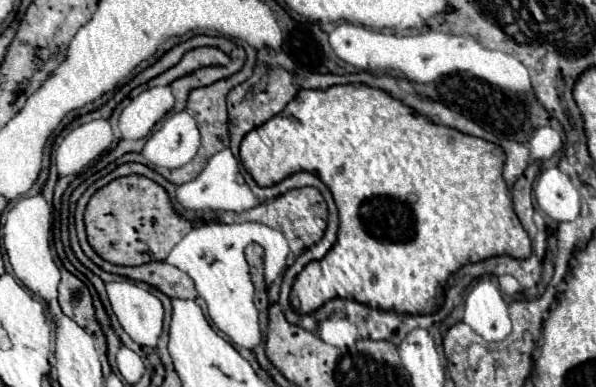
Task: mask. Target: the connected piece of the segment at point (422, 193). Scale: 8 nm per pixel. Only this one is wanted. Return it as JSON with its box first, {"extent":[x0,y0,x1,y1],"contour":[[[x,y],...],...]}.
{"extent":[239,83,533,315],"contour":[[[361,83],[361,85],[333,85],[327,89],[301,89],[295,95],[295,99],[289,101],[281,113],[277,113],[275,117],[271,117],[269,121],[255,127],[253,131],[249,131],[243,137],[239,155],[241,155],[243,167],[251,173],[251,177],[259,185],[275,185],[277,181],[281,181],[281,177],[287,177],[289,173],[297,173],[297,169],[305,169],[305,171],[317,173],[317,177],[321,177],[321,181],[331,189],[333,199],[337,203],[341,227],[339,227],[335,245],[327,251],[327,255],[323,259],[307,263],[305,269],[297,275],[293,289],[291,289],[291,295],[299,299],[297,313],[301,313],[301,315],[319,309],[325,301],[329,301],[333,297],[347,297],[347,299],[365,303],[369,307],[397,311],[397,313],[431,313],[437,289],[443,287],[445,281],[449,279],[449,275],[455,273],[461,265],[467,265],[469,261],[483,261],[485,257],[493,257],[493,255],[511,255],[511,257],[523,259],[523,257],[529,257],[533,251],[531,239],[513,211],[509,187],[501,175],[501,169],[505,163],[503,149],[481,137],[465,135],[453,127],[437,125],[437,123],[429,121],[427,117],[423,117],[421,113],[417,113],[415,109],[409,109],[405,103],[401,103],[393,95],[389,95],[377,87],[369,87],[369,85]]]}

